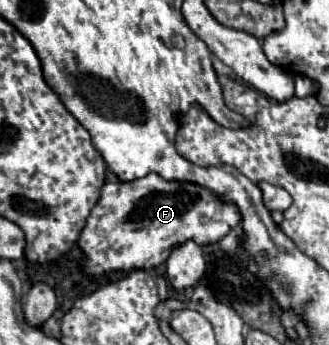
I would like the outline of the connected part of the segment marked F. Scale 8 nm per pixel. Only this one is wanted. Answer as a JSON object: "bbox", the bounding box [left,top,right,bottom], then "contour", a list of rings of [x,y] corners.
{"bbox":[79,174,241,276],"contour":[[[147,174],[145,178],[131,180],[131,182],[117,182],[117,184],[105,184],[99,196],[99,202],[91,210],[91,216],[79,236],[79,246],[85,252],[85,272],[89,276],[103,276],[111,270],[153,270],[159,264],[163,264],[171,252],[173,246],[195,240],[197,244],[215,244],[223,236],[227,236],[237,224],[241,222],[239,208],[233,202],[223,202],[217,198],[211,190],[189,184],[189,182],[177,182],[177,180],[163,180],[159,174]]]}

